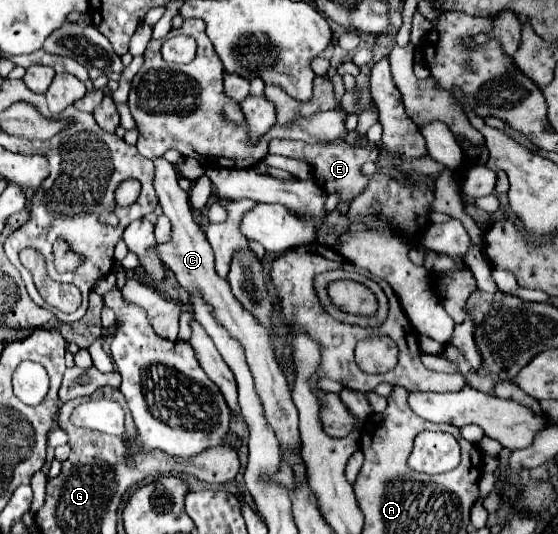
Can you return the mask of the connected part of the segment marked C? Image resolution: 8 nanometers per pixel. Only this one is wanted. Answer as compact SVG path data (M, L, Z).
M155 159L155 191L159 195L159 205L163 207L163 213L171 219L173 223L173 235L171 235L171 243L165 245L157 245L157 255L161 259L163 265L167 265L175 277L179 279L181 287L185 287L187 291L203 291L203 297L215 307L215 317L219 319L219 323L223 323L223 327L227 327L227 331L241 341L241 345L245 347L245 355L247 355L247 363L251 367L251 373L255 375L255 383L257 383L257 391L263 399L265 405L265 415L271 423L271 427L277 433L277 439L281 441L281 453L285 449L295 449L299 447L299 429L297 429L297 409L291 401L289 395L289 383L275 359L275 349L271 347L271 339L267 337L267 331L257 325L257 321L245 313L237 299L231 295L231 287L227 281L223 281L217 273L215 273L215 257L213 257L213 249L205 237L205 233L199 229L199 225L193 221L191 215L191 207L189 207L189 195L177 185L177 173L173 169L173 165L165 159Z

